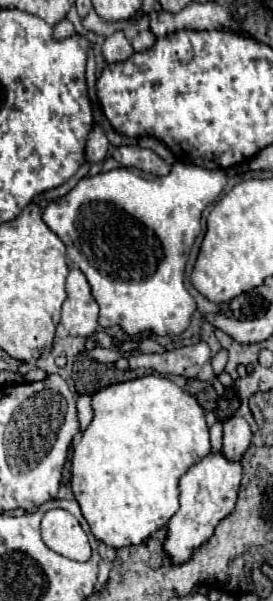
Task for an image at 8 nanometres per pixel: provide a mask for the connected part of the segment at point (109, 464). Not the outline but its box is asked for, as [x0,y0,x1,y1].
[72,374,210,548]

